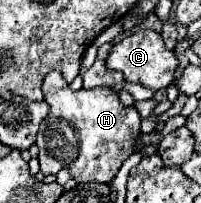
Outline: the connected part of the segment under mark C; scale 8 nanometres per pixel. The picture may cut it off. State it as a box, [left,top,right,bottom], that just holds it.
[106,30,178,90]

